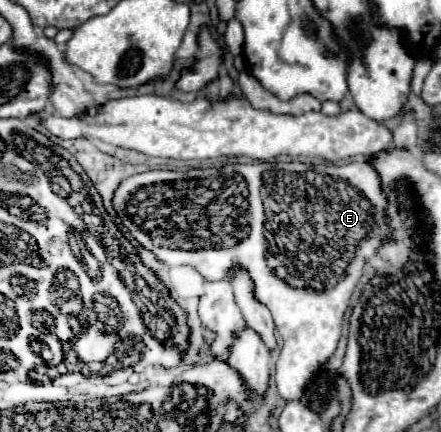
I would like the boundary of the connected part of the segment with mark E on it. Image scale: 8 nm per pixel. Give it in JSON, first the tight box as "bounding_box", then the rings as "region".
{"bounding_box":[114,161,388,401],"region":[[[254,161],[254,163],[228,163],[224,167],[218,167],[218,169],[190,169],[190,171],[146,171],[146,173],[138,173],[138,175],[132,175],[128,177],[126,181],[120,183],[120,187],[116,189],[114,193],[114,209],[116,213],[120,215],[122,223],[130,229],[132,237],[142,243],[144,247],[152,249],[156,253],[156,257],[164,263],[170,263],[176,259],[178,253],[184,253],[184,263],[196,267],[206,279],[210,281],[216,281],[216,279],[228,279],[230,275],[230,269],[232,265],[242,265],[248,269],[248,273],[252,275],[254,283],[256,283],[256,289],[254,289],[254,295],[258,301],[262,301],[272,317],[274,317],[274,323],[276,323],[276,329],[280,331],[282,339],[284,339],[284,347],[282,347],[282,353],[276,361],[276,387],[278,387],[278,393],[286,399],[286,401],[292,401],[292,399],[300,399],[306,391],[306,387],[310,385],[310,381],[316,379],[318,371],[324,367],[324,363],[328,361],[328,357],[334,353],[336,345],[338,345],[338,339],[340,339],[340,331],[342,331],[342,317],[344,317],[344,311],[348,309],[348,301],[350,301],[350,295],[362,275],[362,267],[364,267],[364,261],[374,255],[374,251],[384,243],[388,241],[388,225],[386,225],[386,219],[384,219],[384,207],[386,207],[386,197],[382,193],[382,187],[380,187],[380,179],[378,179],[378,173],[370,167],[368,161],[350,161],[350,163],[344,163],[344,165],[310,165],[310,163],[300,163],[300,161],[290,161],[290,163],[284,163],[284,161]]]}

